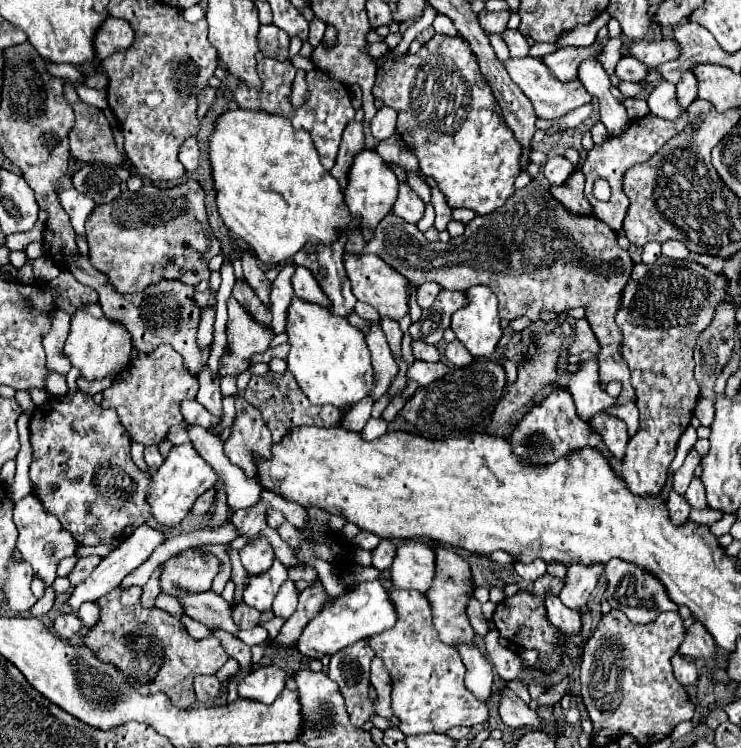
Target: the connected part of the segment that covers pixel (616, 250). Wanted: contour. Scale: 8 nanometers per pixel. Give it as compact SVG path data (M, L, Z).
M531 181L493 213L469 221L465 233L455 237L453 243L429 243L415 225L391 213L377 225L373 239L363 251L377 253L413 285L433 281L457 291L487 285L499 299L499 317L507 321L525 315L531 321L539 321L541 311L561 313L571 307L585 307L585 319L601 347L597 355L601 381L621 381L627 387L631 385L629 369L619 353L623 335L615 323L615 313L633 261L629 251L617 245L617 233L603 221L573 215L543 185Z

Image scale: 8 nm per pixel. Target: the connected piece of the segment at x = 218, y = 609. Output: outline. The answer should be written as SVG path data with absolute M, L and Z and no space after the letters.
M203 591L197 595L177 593L175 599L191 619L201 621L203 625L217 625L223 631L237 631L237 625L231 619L231 605L227 605L221 595L215 595L213 591Z

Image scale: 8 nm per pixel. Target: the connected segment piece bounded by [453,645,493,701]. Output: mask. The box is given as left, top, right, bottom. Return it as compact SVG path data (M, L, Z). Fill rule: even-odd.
M453 645L467 669L465 687L479 699L485 701L493 693L493 667L487 657L481 655L477 645Z

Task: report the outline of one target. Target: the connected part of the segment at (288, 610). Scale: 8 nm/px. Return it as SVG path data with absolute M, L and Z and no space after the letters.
M287 579L285 585L281 585L281 589L273 601L273 613L277 617L289 619L293 615L293 611L297 609L297 595L299 595L299 591L295 589L295 581Z

